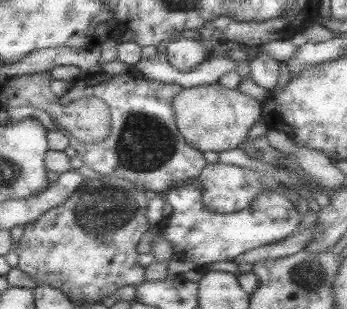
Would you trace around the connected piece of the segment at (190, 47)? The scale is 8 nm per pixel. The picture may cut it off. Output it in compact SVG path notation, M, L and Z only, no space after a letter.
M178 38L168 41L164 49L167 61L180 71L189 71L207 58L205 46L196 40Z

